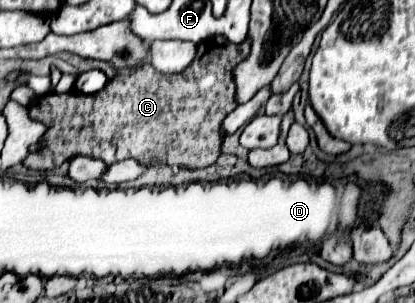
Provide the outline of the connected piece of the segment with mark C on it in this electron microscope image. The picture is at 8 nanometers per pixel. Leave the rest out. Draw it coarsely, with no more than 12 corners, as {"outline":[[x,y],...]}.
{"outline":[[225,36],[181,74],[143,64],[95,94],[33,98],[23,164],[75,156],[199,170],[237,108]]}

